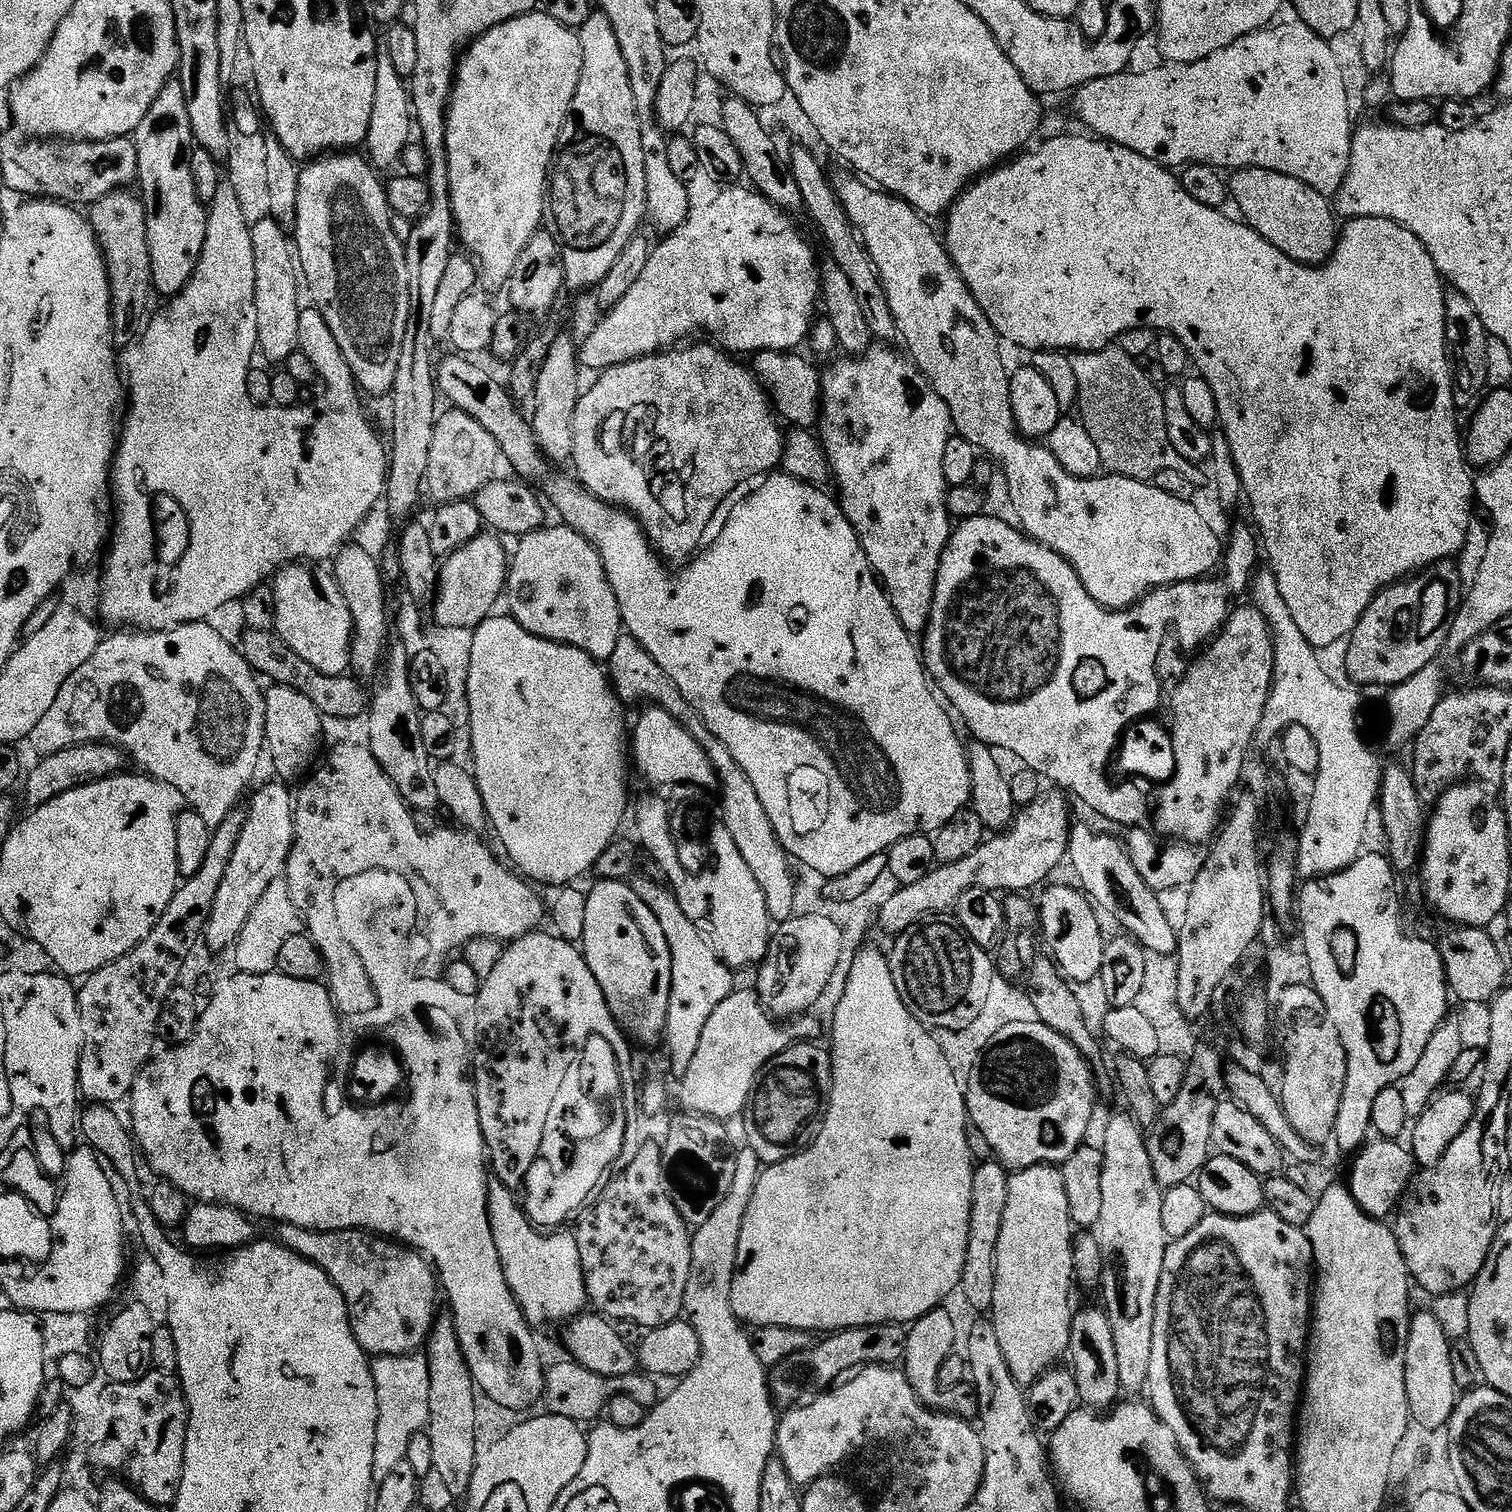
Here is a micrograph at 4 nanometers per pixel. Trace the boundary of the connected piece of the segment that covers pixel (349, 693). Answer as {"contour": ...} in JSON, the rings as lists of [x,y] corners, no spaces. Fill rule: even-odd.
{"contour":[[[248,628],[238,647],[253,672],[265,681],[272,680],[268,682],[273,685],[281,684],[290,690],[298,690],[298,694],[306,694],[306,698],[310,698],[310,702],[314,702],[314,706],[320,711],[321,717],[333,716],[336,720],[352,720],[355,716],[365,715],[366,688],[364,692],[363,686],[360,685],[363,683],[359,679],[348,674],[331,676],[314,670],[314,666],[310,666],[310,662],[305,662],[303,658],[298,658],[298,654],[294,654],[294,650],[290,650],[290,646],[286,646],[286,642],[281,636],[277,636],[275,631]]]}

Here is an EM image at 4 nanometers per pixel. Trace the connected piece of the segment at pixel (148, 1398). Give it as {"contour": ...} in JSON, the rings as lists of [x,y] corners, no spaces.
{"contour":[[[152,1370],[141,1380],[129,1384],[109,1383],[90,1412],[92,1433],[88,1436],[87,1451],[91,1467],[105,1468],[132,1485],[141,1496],[157,1506],[171,1506],[176,1501],[180,1489],[180,1479],[184,1469],[184,1451],[188,1433],[188,1403],[184,1401],[184,1390],[175,1375],[164,1376]]]}

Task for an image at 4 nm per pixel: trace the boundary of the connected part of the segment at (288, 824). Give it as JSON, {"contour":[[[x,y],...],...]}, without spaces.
{"contour":[[[275,783],[262,785],[256,793],[251,793],[252,801],[251,796],[247,801],[249,804],[246,807],[242,834],[238,838],[238,846],[234,846],[230,866],[226,866],[226,875],[218,886],[218,894],[214,898],[214,906],[208,919],[211,942],[217,945],[231,940],[237,929],[244,928],[262,894],[266,894],[270,885],[285,875],[288,867],[292,840],[296,836],[294,796],[284,789],[287,787],[283,783]]]}

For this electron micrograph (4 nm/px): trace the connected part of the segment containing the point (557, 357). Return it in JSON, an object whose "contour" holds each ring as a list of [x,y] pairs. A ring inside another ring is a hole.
{"contour":[[[568,334],[554,338],[554,346],[550,346],[550,354],[546,354],[546,362],[542,362],[542,370],[538,374],[538,382],[534,393],[536,409],[530,412],[532,429],[540,443],[540,449],[549,461],[572,460],[574,450],[574,414],[582,395],[580,388],[580,372],[582,365],[577,341],[572,341]]]}

